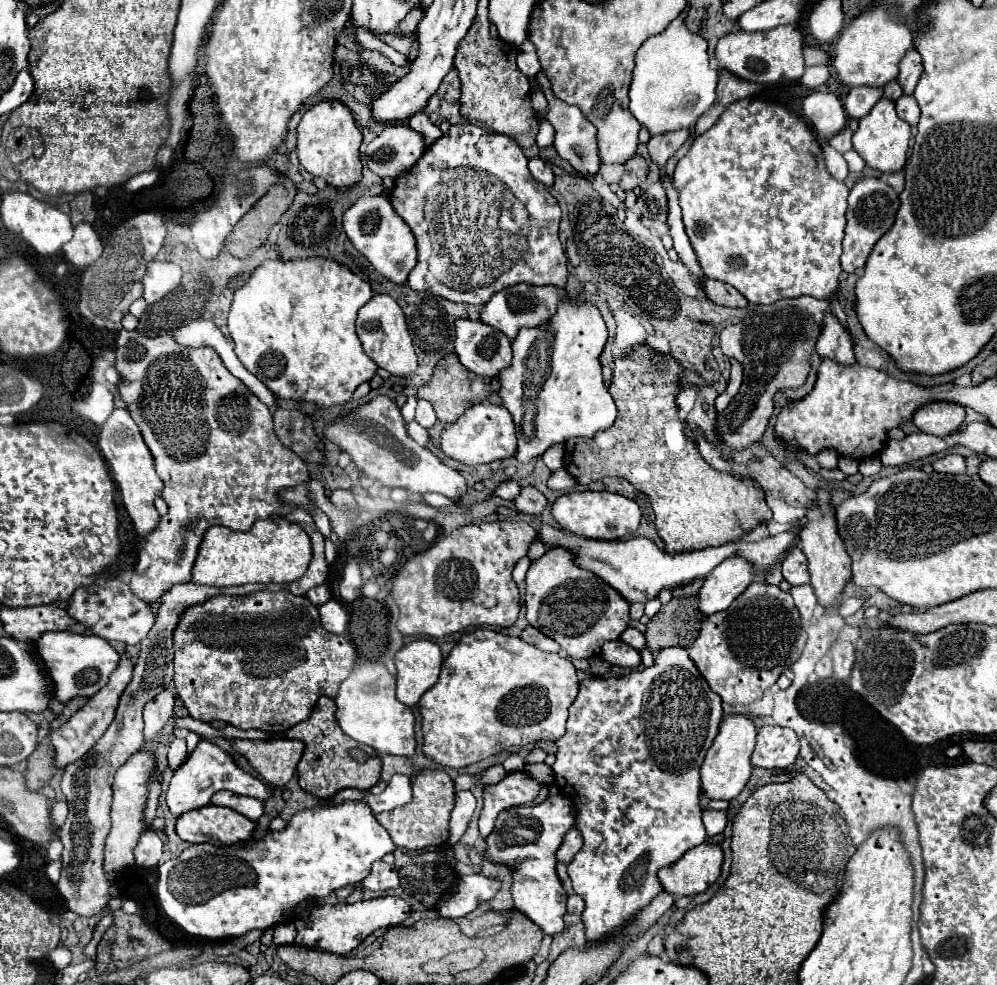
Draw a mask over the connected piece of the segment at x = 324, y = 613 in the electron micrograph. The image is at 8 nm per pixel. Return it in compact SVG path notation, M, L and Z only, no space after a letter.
M332 598L320 606L320 620L328 632L346 634L348 624L350 624L350 614L338 600Z

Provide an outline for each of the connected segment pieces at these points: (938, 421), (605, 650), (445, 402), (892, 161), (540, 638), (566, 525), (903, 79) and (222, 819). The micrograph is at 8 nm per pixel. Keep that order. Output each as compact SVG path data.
M928 402L914 412L912 420L922 432L946 436L960 428L964 420L964 408L954 402Z
M612 640L612 642L606 642L602 646L602 656L604 660L608 660L610 664L614 666L620 666L620 668L638 668L642 664L640 660L640 654L638 650L634 650L632 646L628 646L626 642L622 640Z
M450 354L448 358L440 360L434 368L432 378L418 390L418 398L428 400L434 406L434 412L440 422L452 424L456 422L470 406L484 402L490 396L490 380L488 378L476 378L472 372L468 372L456 358L456 354Z
M880 98L868 116L858 120L858 130L854 132L852 146L864 158L864 162L878 172L898 172L906 164L906 152L910 142L910 126L896 114L896 106L890 98Z
M526 626L526 628L522 630L520 638L522 638L524 642L528 642L528 644L534 644L536 648L540 648L540 650L544 650L544 652L560 652L558 642L554 642L554 640L548 638L548 636L544 636L544 634L542 634L540 630L536 630L534 626Z
M592 490L570 492L560 496L552 506L552 514L564 530L582 538L592 538L592 540L626 538L634 534L642 522L642 510L630 498L612 494L612 492L592 492Z
M912 48L912 50L908 50L908 54L900 62L898 80L904 86L904 94L914 92L914 88L916 88L916 84L920 80L920 74L922 74L922 58L916 52L916 48Z
M216 804L186 812L176 822L178 836L190 844L210 842L216 846L228 846L236 842L246 842L250 840L252 830L252 820Z

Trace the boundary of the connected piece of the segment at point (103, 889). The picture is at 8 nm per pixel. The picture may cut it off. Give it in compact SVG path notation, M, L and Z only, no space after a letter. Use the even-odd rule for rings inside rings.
M194 582L178 584L172 586L168 594L164 594L160 602L160 610L156 614L156 624L152 626L150 634L140 642L140 656L134 666L134 678L124 690L120 704L116 708L116 718L108 726L108 730L102 734L102 738L84 754L84 758L68 764L64 768L62 776L62 792L66 794L70 814L60 828L60 842L64 844L62 852L62 876L58 882L58 892L66 900L68 910L72 910L78 916L96 916L102 914L108 908L110 902L110 880L106 878L106 872L102 870L104 862L104 842L110 830L110 802L112 802L112 778L116 770L132 756L136 754L142 744L142 710L150 698L156 698L160 690L166 690L168 684L172 682L172 632L178 624L180 614L198 602L204 602L210 596L216 594L230 594L235 596L247 596L260 590L278 590L286 589L286 585L281 584L246 584L229 588L216 588L210 586L200 586Z

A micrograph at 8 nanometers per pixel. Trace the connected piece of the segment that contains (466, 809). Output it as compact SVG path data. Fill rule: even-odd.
M468 790L456 794L456 804L450 816L450 838L448 838L450 846L454 846L460 840L460 836L466 832L472 820L474 808L476 808L476 798Z

